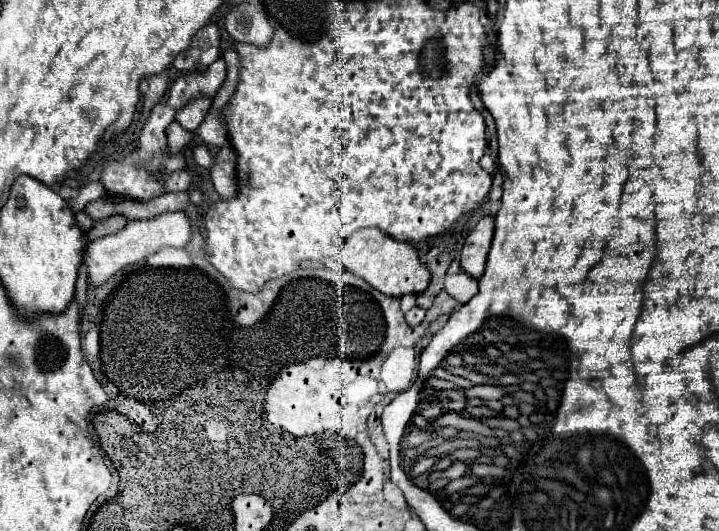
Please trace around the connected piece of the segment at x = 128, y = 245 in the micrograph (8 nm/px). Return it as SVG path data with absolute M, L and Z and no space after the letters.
M168 212L160 214L152 220L130 220L122 230L116 234L98 238L90 242L84 250L84 268L86 268L86 282L88 286L100 286L110 276L114 276L124 266L142 262L146 256L158 252L164 246L184 248L192 240L192 222L186 216L186 212Z

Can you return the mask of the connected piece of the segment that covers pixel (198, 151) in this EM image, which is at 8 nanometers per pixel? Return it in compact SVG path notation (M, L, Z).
M198 146L194 148L194 160L204 166L204 168L212 168L214 166L214 156L210 154L210 150L206 146Z

